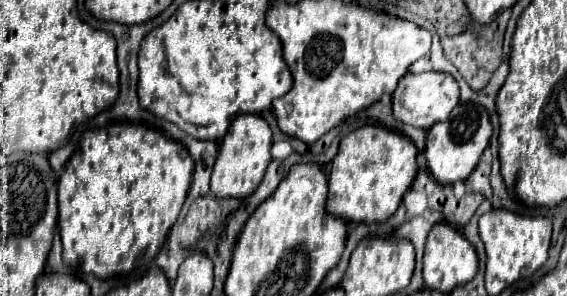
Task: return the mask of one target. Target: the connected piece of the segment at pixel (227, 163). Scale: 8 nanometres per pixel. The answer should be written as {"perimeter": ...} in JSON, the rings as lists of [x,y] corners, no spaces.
{"perimeter":[[[240,114],[236,122],[228,128],[220,144],[220,152],[214,164],[210,192],[218,198],[246,198],[252,194],[264,178],[266,166],[270,164],[270,146],[272,146],[272,132],[268,122],[258,114]]]}

